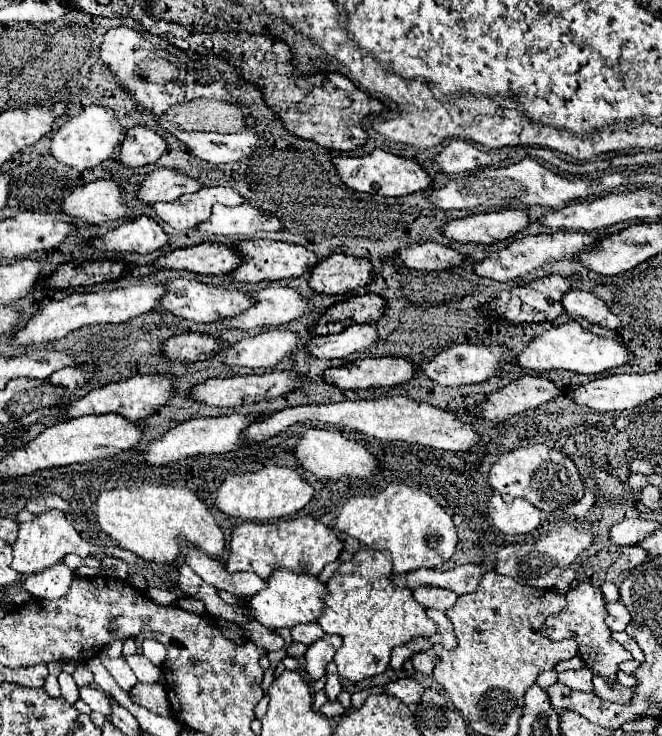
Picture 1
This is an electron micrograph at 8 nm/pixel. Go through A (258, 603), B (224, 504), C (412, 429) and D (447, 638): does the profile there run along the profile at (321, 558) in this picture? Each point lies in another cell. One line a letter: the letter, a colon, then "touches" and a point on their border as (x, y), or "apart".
A: touches (291, 570)
B: touches (269, 520)
C: apart
D: apart

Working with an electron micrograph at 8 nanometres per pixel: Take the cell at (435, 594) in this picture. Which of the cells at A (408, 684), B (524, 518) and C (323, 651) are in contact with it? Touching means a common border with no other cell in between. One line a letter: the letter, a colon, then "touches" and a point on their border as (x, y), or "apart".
A: apart
B: apart
C: apart

